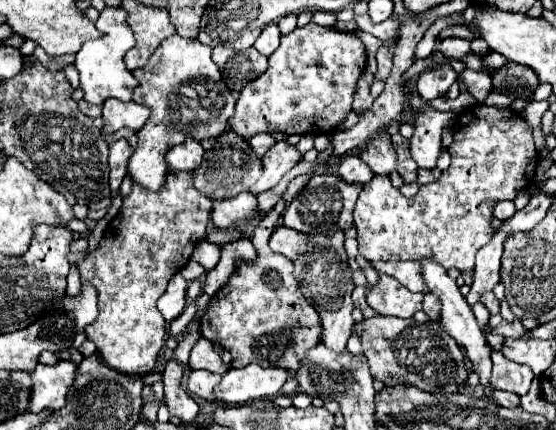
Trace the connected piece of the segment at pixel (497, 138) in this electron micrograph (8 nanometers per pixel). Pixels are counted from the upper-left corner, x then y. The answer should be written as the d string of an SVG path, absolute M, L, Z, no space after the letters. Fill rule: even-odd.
M475 104L467 108L455 124L453 138L455 140L447 150L451 154L451 166L441 174L437 182L421 186L421 190L413 198L405 198L399 190L395 190L389 182L389 176L373 176L373 180L363 186L353 212L359 252L363 258L417 260L423 256L431 256L443 268L457 268L461 272L473 270L477 250L489 244L495 232L495 228L491 226L493 206L501 200L513 200L515 194L529 184L529 178L535 174L537 168L537 152L533 146L531 128L510 108L485 104Z

